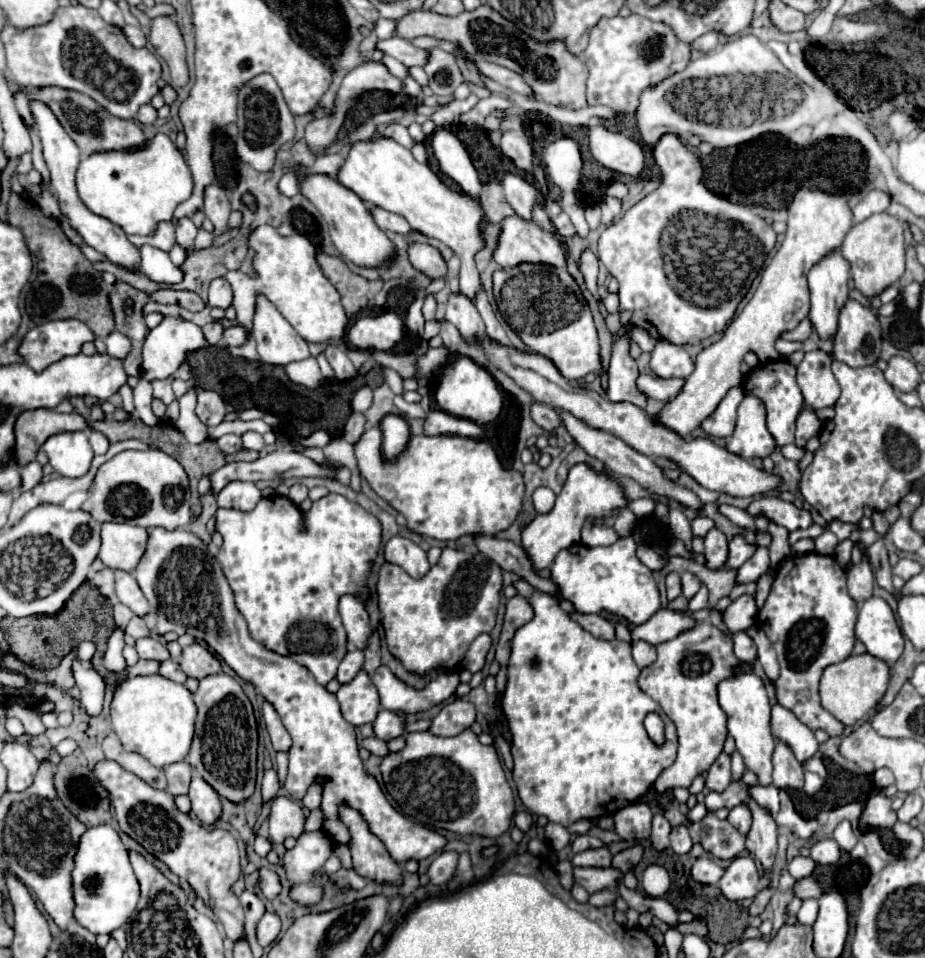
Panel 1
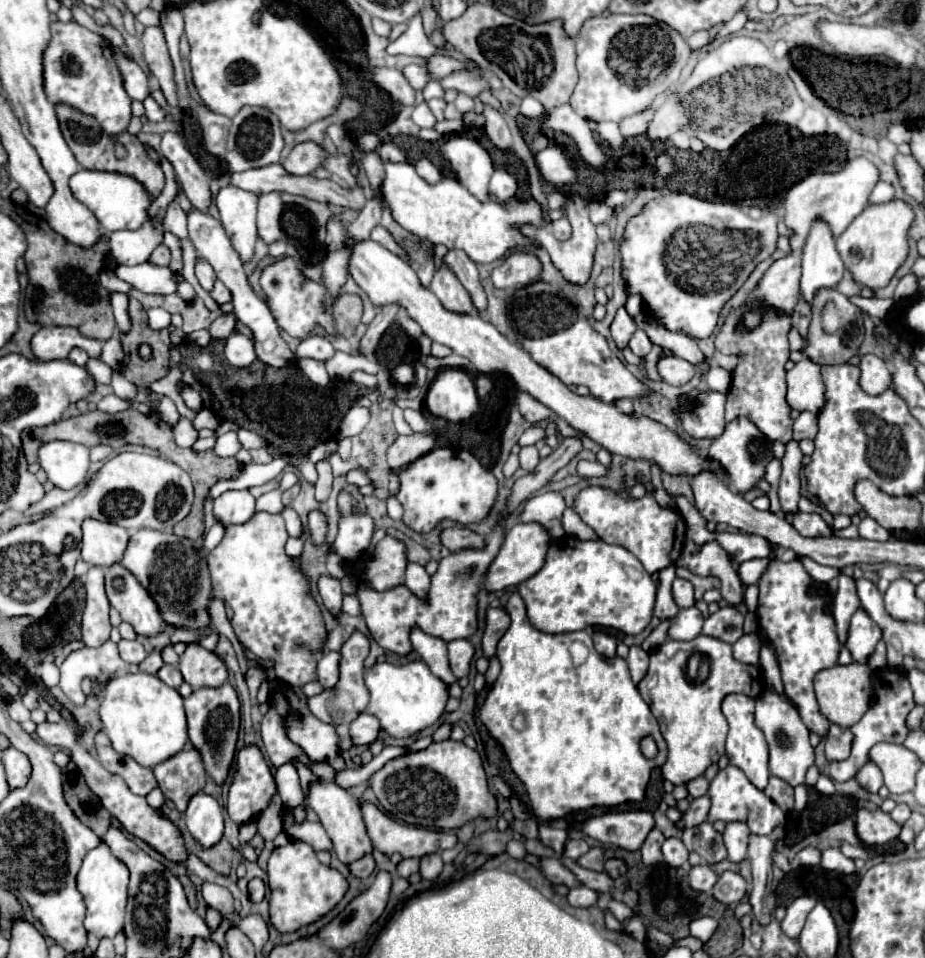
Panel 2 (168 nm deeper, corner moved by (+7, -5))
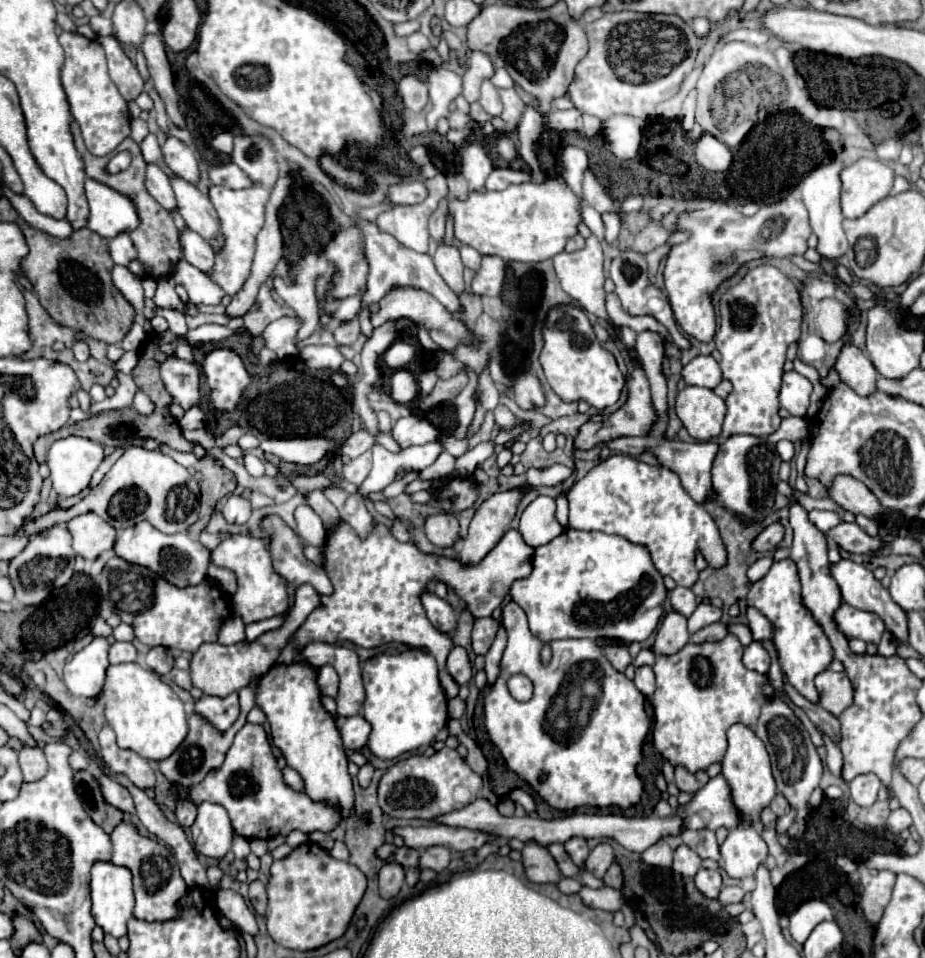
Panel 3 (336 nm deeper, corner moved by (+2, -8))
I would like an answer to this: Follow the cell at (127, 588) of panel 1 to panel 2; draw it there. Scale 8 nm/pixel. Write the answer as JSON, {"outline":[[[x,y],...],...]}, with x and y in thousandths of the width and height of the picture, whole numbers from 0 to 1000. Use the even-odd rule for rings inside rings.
{"outline":[[[131,588],[114,592],[114,617],[120,634],[124,634],[133,648],[144,652],[148,663],[165,665],[181,657],[189,657],[174,648],[174,640],[159,615]]]}

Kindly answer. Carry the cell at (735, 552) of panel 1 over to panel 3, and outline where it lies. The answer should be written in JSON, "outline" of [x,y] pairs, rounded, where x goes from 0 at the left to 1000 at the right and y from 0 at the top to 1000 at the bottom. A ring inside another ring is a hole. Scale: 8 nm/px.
{"outline":[[[832,547],[832,549],[828,549],[817,562],[815,562],[815,566],[813,566],[813,572],[817,574],[817,576],[835,576],[835,574],[839,574],[841,572],[841,566],[845,564],[845,559],[848,559],[848,551],[845,551],[845,547]]]}

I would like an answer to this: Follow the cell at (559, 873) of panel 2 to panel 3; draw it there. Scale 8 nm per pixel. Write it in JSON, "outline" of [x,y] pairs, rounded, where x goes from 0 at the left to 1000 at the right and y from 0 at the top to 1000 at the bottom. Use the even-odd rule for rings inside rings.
{"outline":[[[569,881],[564,887],[564,900],[573,921],[603,923],[608,916],[601,898],[595,894],[595,889],[588,883]]]}

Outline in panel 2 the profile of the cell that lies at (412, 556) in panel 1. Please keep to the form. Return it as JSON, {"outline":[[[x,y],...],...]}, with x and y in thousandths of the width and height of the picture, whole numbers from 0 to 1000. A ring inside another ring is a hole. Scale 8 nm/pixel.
{"outline":[[[442,588],[440,592],[440,600],[438,600],[438,611],[440,615],[451,621],[453,625],[462,625],[464,619],[464,611],[466,611],[466,602],[462,600],[462,596],[455,590]]]}

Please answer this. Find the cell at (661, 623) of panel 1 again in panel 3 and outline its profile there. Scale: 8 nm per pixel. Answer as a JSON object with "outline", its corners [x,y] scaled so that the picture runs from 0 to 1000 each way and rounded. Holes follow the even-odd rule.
{"outline":[[[755,630],[755,635],[744,645],[744,660],[750,662],[770,649],[776,649],[778,643],[781,643],[778,635],[770,633],[770,630]]]}

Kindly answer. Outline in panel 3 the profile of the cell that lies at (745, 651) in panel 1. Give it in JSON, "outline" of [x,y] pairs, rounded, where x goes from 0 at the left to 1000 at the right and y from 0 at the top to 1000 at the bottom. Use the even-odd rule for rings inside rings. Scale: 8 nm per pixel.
{"outline":[[[813,670],[811,674],[804,676],[804,695],[809,699],[817,699],[822,704],[830,704],[832,691],[835,691],[835,687],[832,687],[830,678],[824,672]]]}

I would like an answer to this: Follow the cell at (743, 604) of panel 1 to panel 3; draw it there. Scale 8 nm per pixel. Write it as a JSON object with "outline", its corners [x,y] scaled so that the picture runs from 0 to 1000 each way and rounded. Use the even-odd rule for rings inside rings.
{"outline":[[[772,649],[759,658],[755,658],[752,662],[748,662],[748,670],[776,670],[783,668],[787,664],[787,653],[783,649]]]}

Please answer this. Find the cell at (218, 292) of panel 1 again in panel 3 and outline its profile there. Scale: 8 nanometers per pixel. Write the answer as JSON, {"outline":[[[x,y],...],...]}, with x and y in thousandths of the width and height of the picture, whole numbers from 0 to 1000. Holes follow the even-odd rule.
{"outline":[[[199,240],[195,242],[195,257],[199,271],[212,278],[216,284],[227,286],[231,282],[231,263],[223,251],[218,251],[218,246],[208,240]]]}

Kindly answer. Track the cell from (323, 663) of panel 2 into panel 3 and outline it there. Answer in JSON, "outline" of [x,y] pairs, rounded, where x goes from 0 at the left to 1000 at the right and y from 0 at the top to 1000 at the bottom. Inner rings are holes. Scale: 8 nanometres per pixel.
{"outline":[[[355,693],[344,697],[344,716],[346,716],[346,722],[352,727],[361,729],[365,724],[365,704]]]}

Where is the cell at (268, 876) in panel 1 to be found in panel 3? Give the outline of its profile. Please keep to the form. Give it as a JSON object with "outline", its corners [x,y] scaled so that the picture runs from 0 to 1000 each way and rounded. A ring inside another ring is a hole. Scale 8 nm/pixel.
{"outline":[[[272,921],[270,923],[270,933],[268,933],[275,950],[283,956],[288,952],[288,944],[290,944],[290,937],[288,937],[288,925],[283,921]]]}

